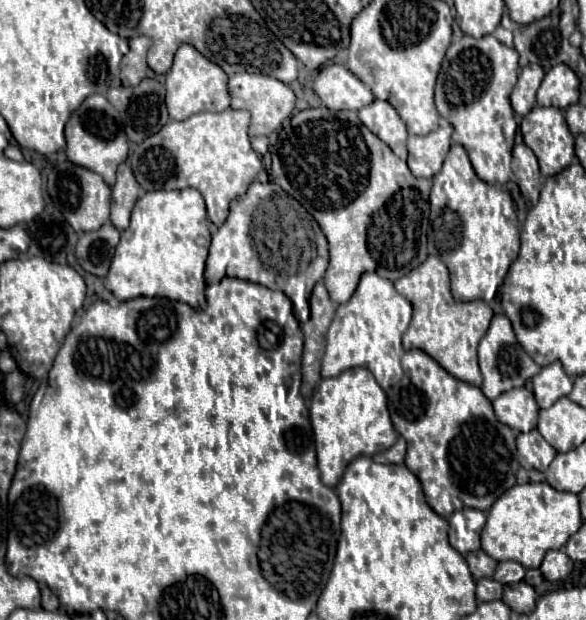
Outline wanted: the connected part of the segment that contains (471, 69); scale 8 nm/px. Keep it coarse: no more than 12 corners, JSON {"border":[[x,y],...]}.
{"border":[[463,35],[437,77],[437,111],[479,179],[505,185],[517,51]]}

